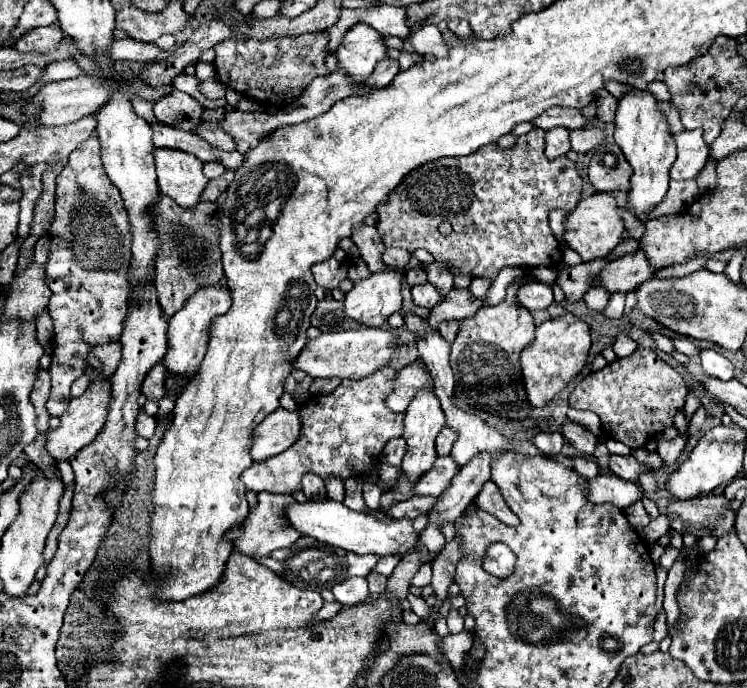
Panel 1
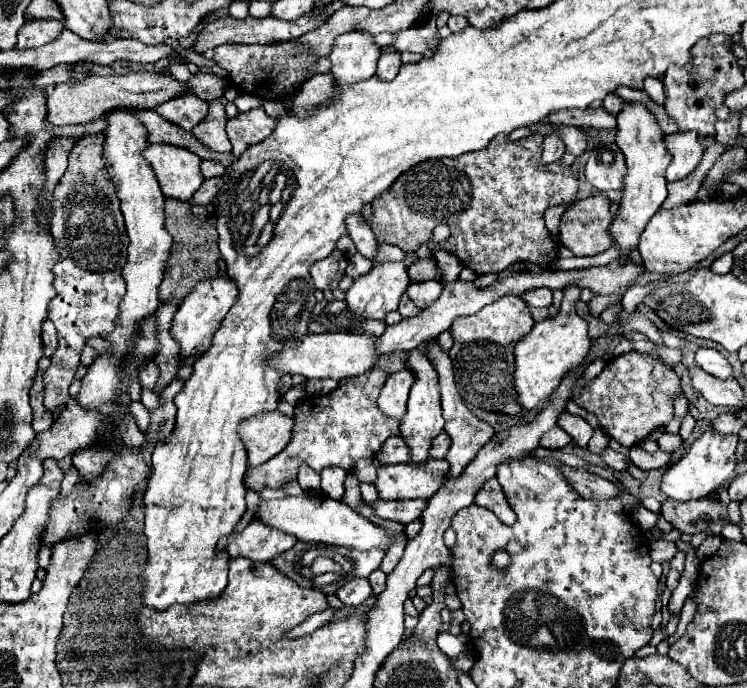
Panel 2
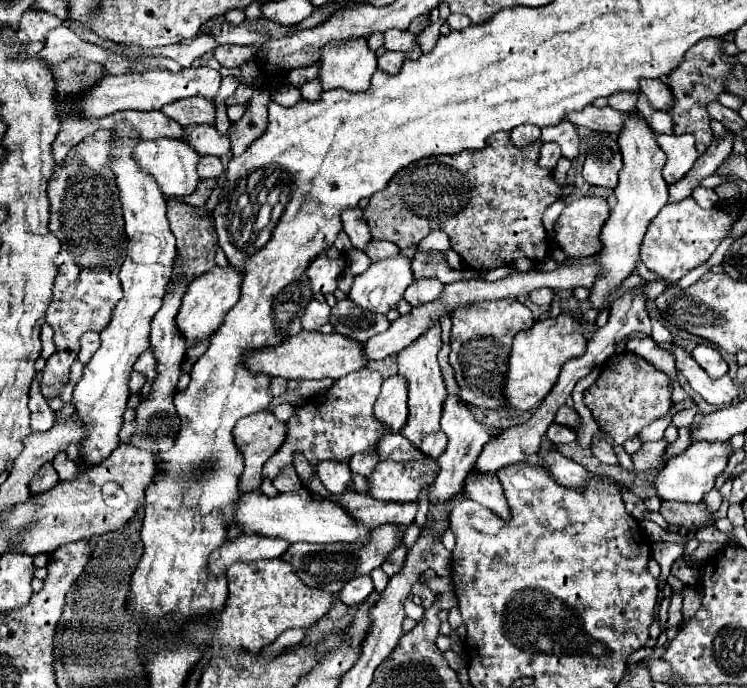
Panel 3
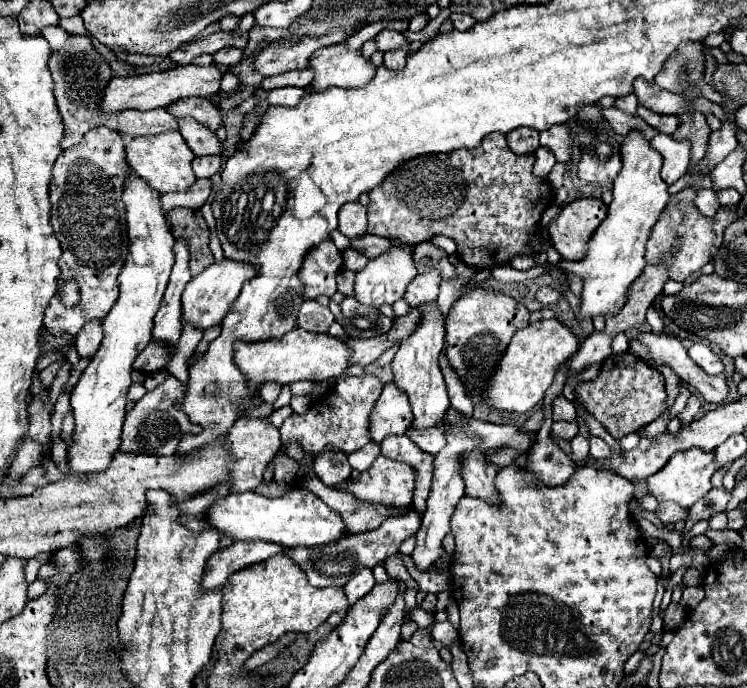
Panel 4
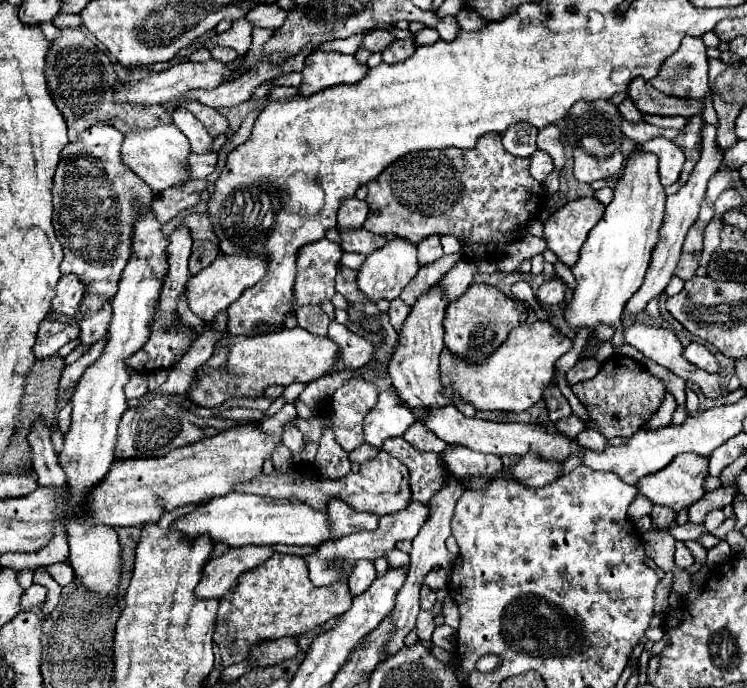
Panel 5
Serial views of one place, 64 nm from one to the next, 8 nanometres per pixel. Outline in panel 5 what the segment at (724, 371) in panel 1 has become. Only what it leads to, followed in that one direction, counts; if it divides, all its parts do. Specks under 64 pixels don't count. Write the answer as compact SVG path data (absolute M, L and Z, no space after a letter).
M690 342L690 344L684 348L684 358L686 358L690 364L694 364L696 368L702 368L702 370L706 370L706 372L710 372L710 374L718 372L718 362L716 362L716 358L708 352L706 346L702 346L702 344L698 344L698 342Z

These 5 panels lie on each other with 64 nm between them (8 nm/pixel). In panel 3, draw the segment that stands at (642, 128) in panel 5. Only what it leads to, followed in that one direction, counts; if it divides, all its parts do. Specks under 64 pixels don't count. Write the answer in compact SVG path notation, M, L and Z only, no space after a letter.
M588 106L582 112L572 112L572 116L568 116L568 122L578 124L578 126L586 126L590 130L602 130L602 132L610 132L610 134L618 134L624 126L624 118L628 114L624 112L616 112L614 108L606 106L606 108L596 108L596 106Z

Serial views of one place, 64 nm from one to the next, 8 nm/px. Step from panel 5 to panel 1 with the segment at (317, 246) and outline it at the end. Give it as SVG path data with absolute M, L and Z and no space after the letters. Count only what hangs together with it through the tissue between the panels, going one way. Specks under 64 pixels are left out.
M336 248L336 252L328 260L312 266L312 274L314 274L314 280L316 280L318 286L322 286L326 290L338 288L338 284L348 274L348 256L346 256L346 252L342 248Z

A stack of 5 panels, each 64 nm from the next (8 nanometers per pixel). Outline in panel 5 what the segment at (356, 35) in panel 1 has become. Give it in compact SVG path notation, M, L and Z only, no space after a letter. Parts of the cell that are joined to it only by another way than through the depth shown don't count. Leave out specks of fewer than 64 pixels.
M312 52L304 60L302 84L298 86L300 96L312 96L328 86L336 84L356 84L368 72L368 66L362 66L354 56L340 52Z

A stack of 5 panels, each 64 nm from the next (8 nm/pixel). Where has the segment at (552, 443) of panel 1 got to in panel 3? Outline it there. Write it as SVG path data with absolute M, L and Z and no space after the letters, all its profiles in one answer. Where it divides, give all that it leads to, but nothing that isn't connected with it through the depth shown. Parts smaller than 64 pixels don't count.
M554 422L554 424L548 428L546 436L548 436L554 444L566 444L566 442L574 442L574 440L576 440L576 430L566 428L566 426Z

